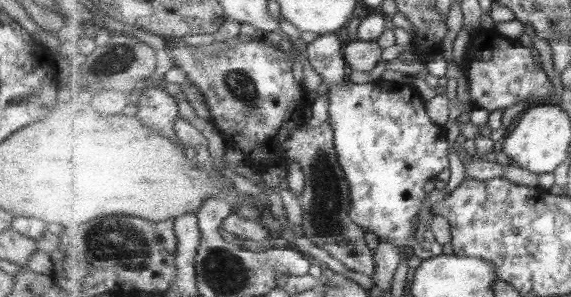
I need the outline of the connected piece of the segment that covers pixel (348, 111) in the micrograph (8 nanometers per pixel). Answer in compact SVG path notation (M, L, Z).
M333 33L333 34L325 34L325 35L319 35L315 40L313 40L311 43L307 45L307 53L308 53L308 59L311 65L313 66L314 71L319 73L323 79L323 83L327 85L329 88L327 94L329 96L329 119L330 122L332 123L333 129L335 130L335 146L337 148L337 153L338 153L338 161L339 164L341 165L341 168L345 171L345 176L347 177L347 180L349 181L349 186L351 187L351 202L353 202L353 209L351 209L351 218L353 219L353 222L356 222L357 225L361 226L365 231L369 231L370 233L374 233L378 238L379 241L388 241L389 243L392 243L393 245L398 245L401 248L404 248L406 250L412 250L414 245L417 243L417 235L415 235L415 221L417 221L417 216L419 215L419 212L423 208L423 203L425 203L425 200L427 200L427 191L425 191L425 186L427 184L432 184L433 178L436 178L436 183L437 183L437 175L441 173L441 171L445 171L445 169L449 169L449 141L447 141L447 133L445 131L445 128L443 128L440 125L437 125L436 123L432 122L431 117L429 117L429 112L427 111L426 108L426 102L419 96L417 93L417 90L415 90L415 87L410 86L409 84L405 85L399 85L399 83L395 83L395 89L391 87L391 85L387 85L387 89L383 89L383 85L375 85L375 83L368 83L369 84L369 89L355 89L355 93L349 89L349 82L345 81L345 67L347 67L347 61L346 57L344 55L344 49L343 45L341 45L341 40L343 39L343 35L341 33Z

